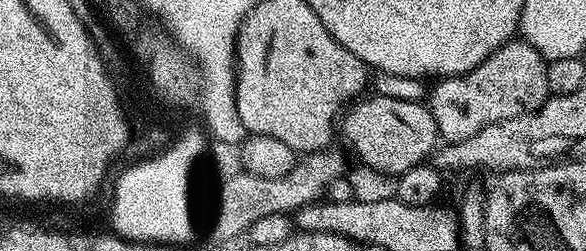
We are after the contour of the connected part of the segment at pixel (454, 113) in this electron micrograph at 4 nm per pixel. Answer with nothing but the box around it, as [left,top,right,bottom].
[428,38,550,144]

